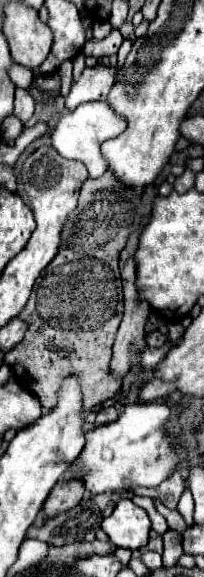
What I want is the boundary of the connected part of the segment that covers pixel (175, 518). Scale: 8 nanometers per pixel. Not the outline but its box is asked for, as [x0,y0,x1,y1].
[154,499,188,534]

